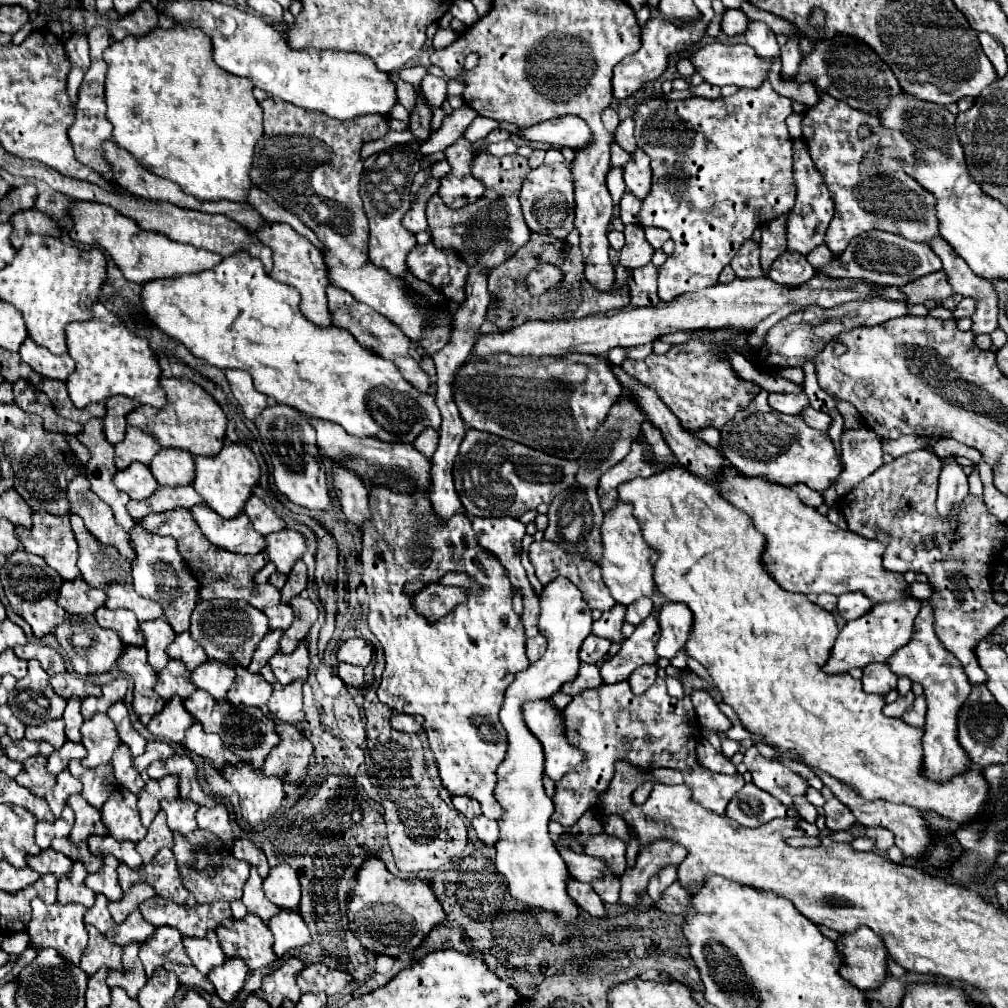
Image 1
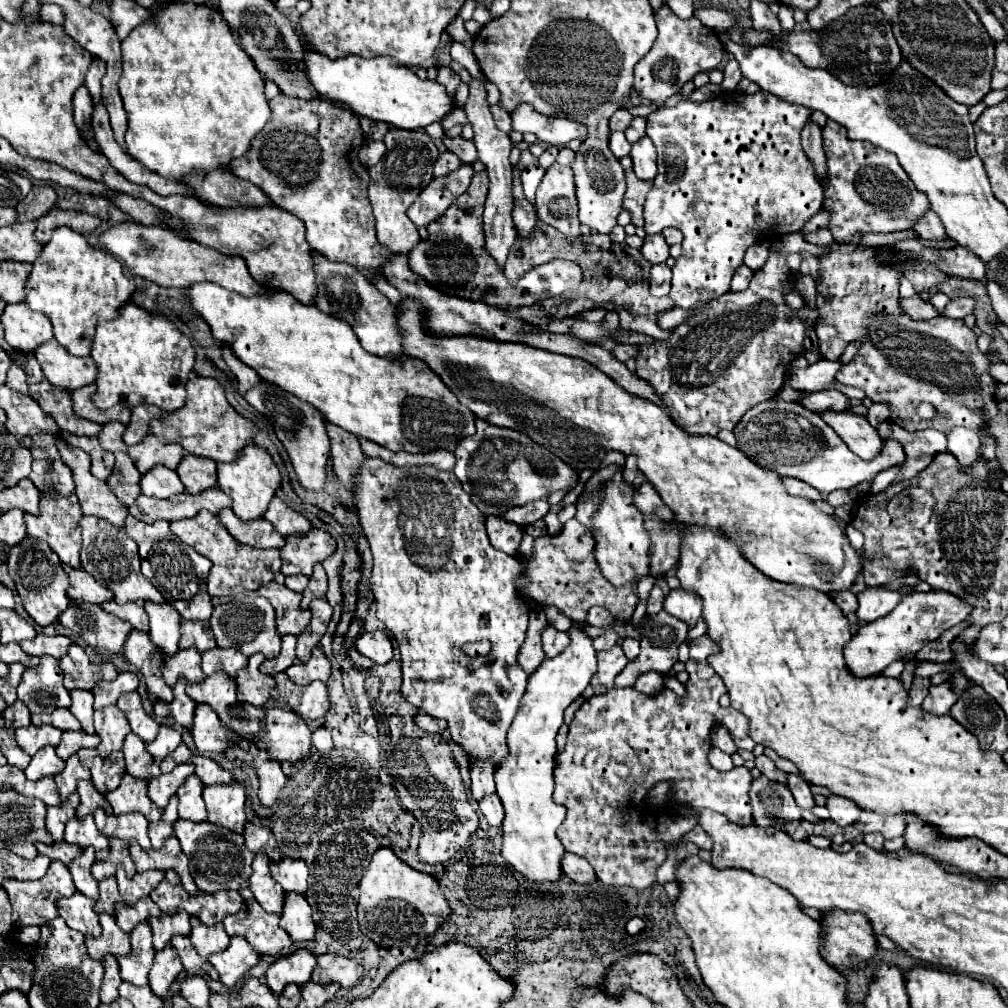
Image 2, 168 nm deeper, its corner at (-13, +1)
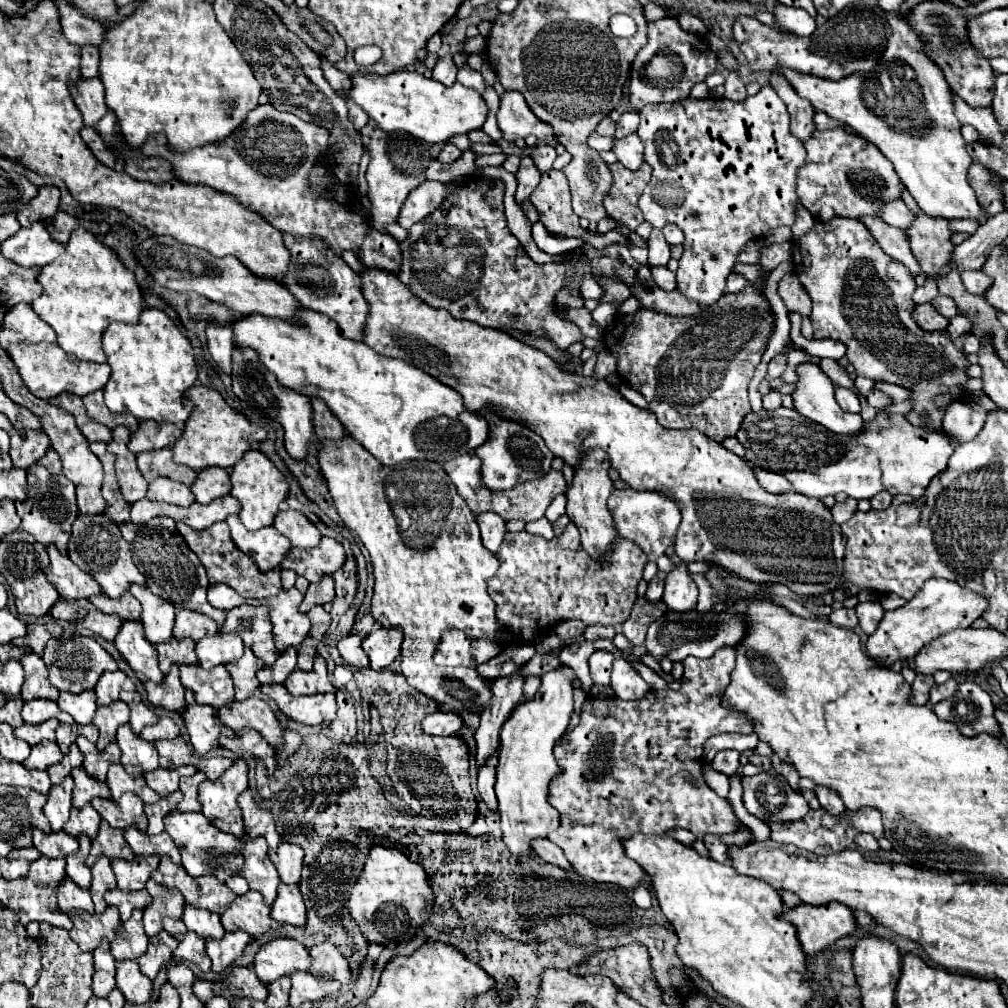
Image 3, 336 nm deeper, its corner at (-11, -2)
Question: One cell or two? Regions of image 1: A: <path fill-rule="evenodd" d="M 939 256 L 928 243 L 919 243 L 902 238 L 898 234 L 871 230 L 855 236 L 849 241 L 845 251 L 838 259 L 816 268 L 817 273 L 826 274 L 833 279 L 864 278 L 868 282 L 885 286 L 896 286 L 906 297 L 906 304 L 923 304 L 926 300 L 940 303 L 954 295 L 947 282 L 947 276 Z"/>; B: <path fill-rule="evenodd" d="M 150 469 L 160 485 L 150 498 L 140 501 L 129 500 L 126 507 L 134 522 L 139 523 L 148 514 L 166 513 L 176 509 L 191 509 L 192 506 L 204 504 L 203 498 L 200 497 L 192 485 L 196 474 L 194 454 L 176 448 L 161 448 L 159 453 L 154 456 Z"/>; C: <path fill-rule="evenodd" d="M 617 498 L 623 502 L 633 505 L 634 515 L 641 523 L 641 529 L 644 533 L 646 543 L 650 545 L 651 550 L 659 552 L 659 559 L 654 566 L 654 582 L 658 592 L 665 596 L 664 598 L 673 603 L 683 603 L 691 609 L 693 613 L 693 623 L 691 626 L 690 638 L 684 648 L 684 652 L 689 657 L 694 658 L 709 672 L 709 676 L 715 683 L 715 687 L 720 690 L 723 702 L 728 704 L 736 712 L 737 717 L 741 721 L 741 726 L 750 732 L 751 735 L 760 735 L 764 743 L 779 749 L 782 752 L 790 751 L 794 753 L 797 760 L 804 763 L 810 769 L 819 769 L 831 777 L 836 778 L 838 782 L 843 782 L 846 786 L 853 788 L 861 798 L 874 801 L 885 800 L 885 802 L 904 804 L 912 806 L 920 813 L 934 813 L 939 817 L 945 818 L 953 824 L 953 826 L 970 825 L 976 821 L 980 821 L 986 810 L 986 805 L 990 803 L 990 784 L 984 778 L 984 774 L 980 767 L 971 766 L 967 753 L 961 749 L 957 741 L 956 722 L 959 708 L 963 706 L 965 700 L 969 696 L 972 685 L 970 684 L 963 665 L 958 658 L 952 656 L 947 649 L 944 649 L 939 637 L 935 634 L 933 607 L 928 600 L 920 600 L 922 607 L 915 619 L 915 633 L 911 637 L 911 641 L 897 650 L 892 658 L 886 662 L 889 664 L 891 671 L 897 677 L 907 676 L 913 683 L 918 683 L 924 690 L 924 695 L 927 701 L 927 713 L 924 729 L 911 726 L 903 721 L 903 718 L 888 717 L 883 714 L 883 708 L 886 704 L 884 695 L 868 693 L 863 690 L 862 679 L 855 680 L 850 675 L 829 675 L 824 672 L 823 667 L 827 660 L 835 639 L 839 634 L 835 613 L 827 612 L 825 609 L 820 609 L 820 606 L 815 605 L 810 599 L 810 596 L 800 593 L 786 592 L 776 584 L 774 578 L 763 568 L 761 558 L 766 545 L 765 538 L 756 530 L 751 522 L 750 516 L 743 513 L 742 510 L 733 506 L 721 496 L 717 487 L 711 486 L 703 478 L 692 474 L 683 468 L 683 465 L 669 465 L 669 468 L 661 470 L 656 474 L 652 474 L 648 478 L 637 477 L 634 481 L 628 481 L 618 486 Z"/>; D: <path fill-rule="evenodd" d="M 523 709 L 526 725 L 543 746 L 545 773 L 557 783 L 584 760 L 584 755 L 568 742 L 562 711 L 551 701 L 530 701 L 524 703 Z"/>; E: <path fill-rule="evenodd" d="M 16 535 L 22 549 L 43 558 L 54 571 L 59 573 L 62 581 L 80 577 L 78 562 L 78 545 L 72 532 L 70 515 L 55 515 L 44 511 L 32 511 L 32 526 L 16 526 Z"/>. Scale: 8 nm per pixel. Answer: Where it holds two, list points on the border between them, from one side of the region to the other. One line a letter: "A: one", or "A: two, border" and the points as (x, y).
A: two, border (941, 270), (916, 277), (912, 281), (898, 287)
B: two, border (191, 484), (186, 483), (176, 486), (160, 485)
C: two, border (924, 729), (921, 738), (923, 751), (922, 770), (929, 778), (944, 781), (970, 766)
D: one
E: one

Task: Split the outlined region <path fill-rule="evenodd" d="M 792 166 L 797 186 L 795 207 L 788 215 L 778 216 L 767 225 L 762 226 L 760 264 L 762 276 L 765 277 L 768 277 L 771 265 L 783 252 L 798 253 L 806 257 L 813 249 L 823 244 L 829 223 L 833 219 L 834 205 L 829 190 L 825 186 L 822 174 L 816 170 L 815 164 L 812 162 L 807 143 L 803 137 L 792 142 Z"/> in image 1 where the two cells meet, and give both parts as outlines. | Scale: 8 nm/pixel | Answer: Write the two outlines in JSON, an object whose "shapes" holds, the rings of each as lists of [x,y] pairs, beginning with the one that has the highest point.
{"shapes":[[[[803,137],[792,142],[792,166],[797,186],[797,197],[795,207],[786,218],[786,252],[798,253],[806,257],[813,249],[824,243],[829,223],[833,219],[834,205],[822,174],[816,170],[815,164],[812,162],[807,143]]],[[[787,215],[778,216],[775,220],[762,226],[763,234],[760,240],[762,276],[768,277],[768,271],[770,271],[775,259],[787,249],[786,218]]]]}

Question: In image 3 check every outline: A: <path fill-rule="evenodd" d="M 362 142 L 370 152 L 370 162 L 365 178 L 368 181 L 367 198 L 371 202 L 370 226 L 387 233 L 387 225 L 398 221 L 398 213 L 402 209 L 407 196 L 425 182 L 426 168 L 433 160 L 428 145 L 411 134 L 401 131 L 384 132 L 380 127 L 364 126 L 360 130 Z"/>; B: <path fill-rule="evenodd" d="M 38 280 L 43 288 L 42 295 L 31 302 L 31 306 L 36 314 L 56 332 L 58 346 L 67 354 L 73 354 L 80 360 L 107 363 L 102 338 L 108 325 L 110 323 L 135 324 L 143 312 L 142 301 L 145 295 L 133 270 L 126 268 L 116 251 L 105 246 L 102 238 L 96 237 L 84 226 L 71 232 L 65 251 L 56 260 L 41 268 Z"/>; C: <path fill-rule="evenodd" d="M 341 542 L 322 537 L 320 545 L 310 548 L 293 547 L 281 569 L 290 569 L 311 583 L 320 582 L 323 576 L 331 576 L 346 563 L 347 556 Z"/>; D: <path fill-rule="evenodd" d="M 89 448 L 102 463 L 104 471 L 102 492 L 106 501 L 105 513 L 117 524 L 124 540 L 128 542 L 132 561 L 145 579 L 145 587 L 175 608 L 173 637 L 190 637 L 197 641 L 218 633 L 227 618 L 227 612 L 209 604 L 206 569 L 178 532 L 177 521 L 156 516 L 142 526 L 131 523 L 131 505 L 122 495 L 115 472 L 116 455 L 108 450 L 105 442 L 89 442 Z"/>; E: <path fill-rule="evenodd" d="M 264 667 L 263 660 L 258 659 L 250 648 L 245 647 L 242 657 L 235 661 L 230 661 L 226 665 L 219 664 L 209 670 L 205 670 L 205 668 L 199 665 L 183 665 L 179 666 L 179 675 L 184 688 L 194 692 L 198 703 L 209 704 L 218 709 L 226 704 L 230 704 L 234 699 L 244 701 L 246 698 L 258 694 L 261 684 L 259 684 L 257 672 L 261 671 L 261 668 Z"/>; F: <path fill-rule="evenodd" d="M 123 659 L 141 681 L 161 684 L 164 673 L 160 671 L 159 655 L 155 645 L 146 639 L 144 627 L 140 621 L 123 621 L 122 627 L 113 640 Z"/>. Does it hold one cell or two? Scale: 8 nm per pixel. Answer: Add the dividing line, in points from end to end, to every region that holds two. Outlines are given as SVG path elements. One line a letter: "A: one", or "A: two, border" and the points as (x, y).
A: one
B: one
C: one
D: two, border (175, 609), (177, 607), (184, 607), (204, 613), (211, 617), (219, 627)
E: two, border (225, 665), (225, 670), (232, 680), (235, 698)
F: one

